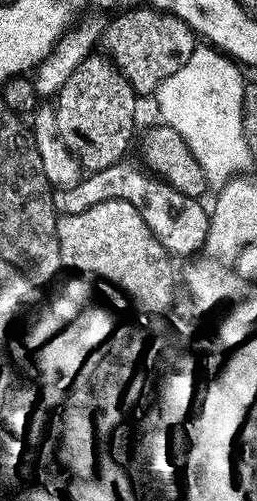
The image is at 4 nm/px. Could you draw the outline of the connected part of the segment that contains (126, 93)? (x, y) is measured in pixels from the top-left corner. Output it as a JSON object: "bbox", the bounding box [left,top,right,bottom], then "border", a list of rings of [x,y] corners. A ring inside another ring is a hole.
{"bbox":[55,52,139,172],"border":[[[94,52],[67,76],[67,84],[55,98],[55,109],[57,111],[57,123],[63,136],[63,140],[74,156],[81,161],[86,171],[94,172],[107,169],[111,165],[122,161],[129,150],[129,145],[134,145],[133,129],[137,126],[137,101],[139,95],[133,90],[132,85],[125,79],[120,68],[112,60],[101,52]]]}

